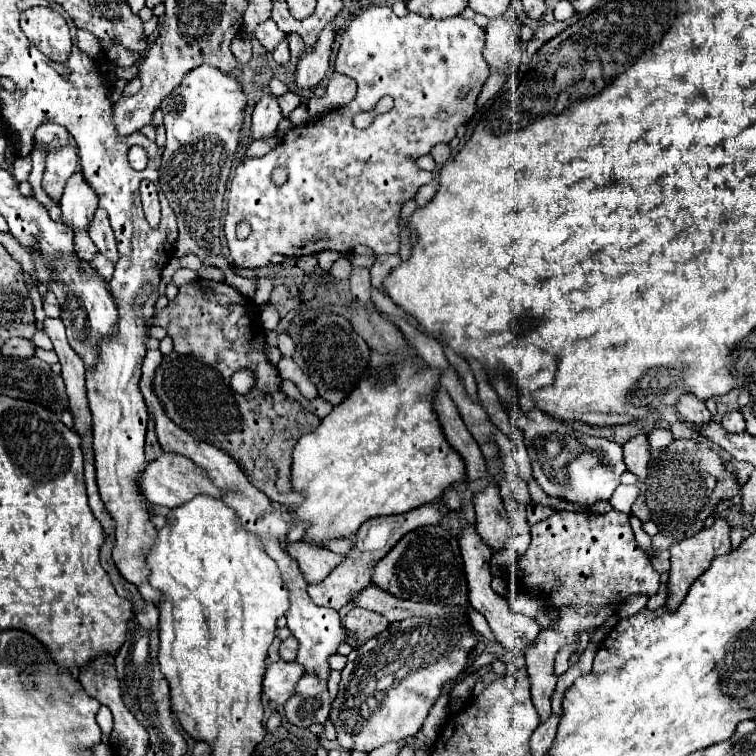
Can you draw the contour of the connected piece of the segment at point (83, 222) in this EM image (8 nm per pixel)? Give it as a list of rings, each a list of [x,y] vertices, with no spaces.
[[[75,173],[67,181],[59,207],[65,225],[73,225],[87,231],[87,225],[91,223],[91,217],[97,207],[97,193],[91,189],[91,185],[87,185],[83,173]]]

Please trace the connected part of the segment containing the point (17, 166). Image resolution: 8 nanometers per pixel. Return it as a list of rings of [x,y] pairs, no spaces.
[[[31,155],[27,157],[17,157],[15,163],[13,163],[13,173],[15,173],[15,179],[21,183],[21,181],[27,181],[29,173],[31,173]]]

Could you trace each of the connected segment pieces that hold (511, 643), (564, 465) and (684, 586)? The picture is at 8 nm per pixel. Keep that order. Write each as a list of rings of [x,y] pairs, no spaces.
[[[467,527],[461,535],[461,555],[463,555],[463,563],[465,563],[465,575],[467,575],[467,587],[469,587],[469,603],[471,607],[481,613],[491,631],[495,633],[497,641],[503,643],[509,651],[515,651],[515,653],[523,653],[525,649],[533,647],[535,639],[539,637],[539,625],[535,625],[535,621],[531,617],[525,617],[521,613],[515,613],[509,605],[509,601],[501,595],[497,595],[493,589],[491,589],[491,573],[489,573],[489,561],[491,561],[491,549],[481,541],[481,537],[477,535],[475,527]]]
[[[539,409],[529,411],[527,419],[535,421],[527,425],[537,425],[535,427],[537,433],[533,431],[533,427],[527,427],[529,431],[525,431],[525,445],[533,463],[533,477],[549,497],[559,497],[585,509],[593,507],[597,501],[611,499],[613,491],[619,485],[619,477],[627,469],[623,463],[623,451],[619,443],[603,437],[589,437],[575,433],[573,425],[557,421],[555,417]]]
[[[717,519],[711,529],[703,529],[695,537],[673,545],[671,547],[671,573],[669,573],[669,583],[667,583],[669,585],[669,597],[667,597],[667,603],[665,603],[667,611],[675,611],[681,605],[681,601],[685,599],[691,583],[709,569],[709,563],[713,561],[713,557],[727,555],[729,551],[731,551],[729,525],[723,519]]]

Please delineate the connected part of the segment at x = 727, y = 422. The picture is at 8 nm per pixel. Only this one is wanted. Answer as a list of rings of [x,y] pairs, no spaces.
[[[731,411],[721,419],[721,425],[727,433],[743,433],[745,431],[745,419],[741,411]]]

